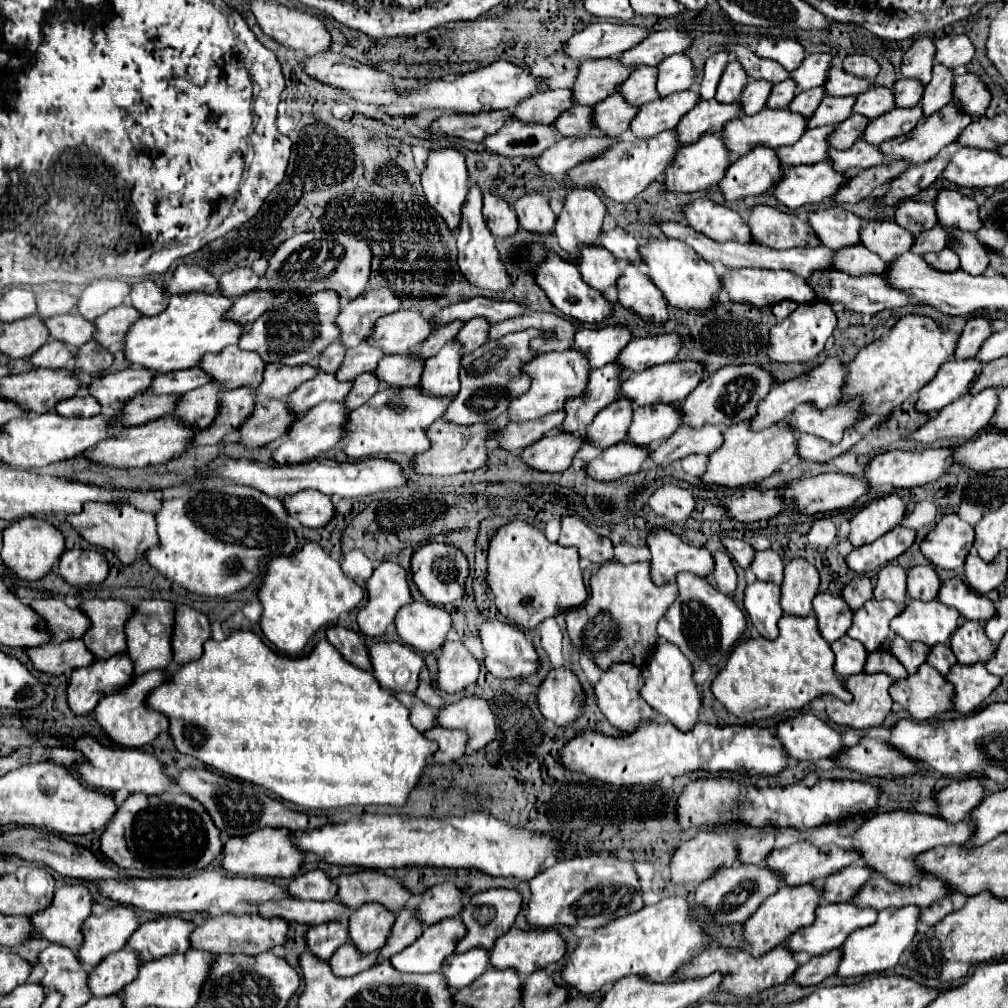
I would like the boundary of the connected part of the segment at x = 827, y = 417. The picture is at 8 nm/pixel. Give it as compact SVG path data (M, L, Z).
M844 402L824 410L812 410L812 406L798 406L788 420L790 428L796 432L806 432L812 436L820 436L828 442L838 442L840 434L846 428L852 428L860 422L858 402Z

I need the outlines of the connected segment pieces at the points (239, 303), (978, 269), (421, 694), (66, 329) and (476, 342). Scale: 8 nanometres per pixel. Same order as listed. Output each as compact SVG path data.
M262 290L262 292L250 292L250 294L244 294L240 298L234 300L234 304L230 306L230 310L224 314L224 318L232 320L232 322L240 322L242 326L246 324L252 324L258 316L262 316L268 306L272 304L272 300L276 298L276 294L268 292L268 290Z
M960 234L960 242L956 242L954 252L960 256L960 268L968 274L984 274L990 264L988 250L976 240L974 234Z
M422 670L422 674L420 674L422 678L420 678L420 686L418 686L418 690L416 690L416 696L422 700L422 702L426 702L430 708L434 708L434 710L440 710L440 708L444 708L444 698L436 692L436 688L434 688L434 684L432 684L432 678L430 678L430 672L428 670Z
M68 312L68 314L50 316L44 320L44 324L52 340L64 342L68 346L80 346L80 342L92 340L92 324L80 318L80 314Z
M472 318L464 322L460 332L454 336L454 340L462 346L462 356L474 352L478 346L482 346L488 340L488 322L484 318Z

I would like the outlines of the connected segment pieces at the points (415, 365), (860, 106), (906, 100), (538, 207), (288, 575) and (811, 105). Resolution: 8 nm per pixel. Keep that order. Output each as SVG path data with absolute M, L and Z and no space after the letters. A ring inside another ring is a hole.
M410 354L404 356L388 356L378 362L374 370L376 378L390 388L408 388L416 386L416 378L420 378L420 366L424 362L414 360Z
M872 86L866 92L856 96L856 102L852 106L854 114L862 114L866 118L876 118L880 114L886 114L888 110L892 110L892 90L884 88L884 86Z
M900 78L894 82L894 106L896 108L914 108L920 102L924 86L910 78Z
M528 194L528 198L520 198L514 206L518 224L530 234L540 234L540 236L550 236L554 234L554 214L548 206L546 198L540 198L540 194Z
M310 542L292 556L272 558L258 598L264 606L260 620L264 636L278 650L290 656L300 656L308 640L320 628L332 626L342 612L358 608L364 598L364 590L342 572L338 560L330 558L316 542Z
M812 88L812 90L804 90L804 92L798 92L794 96L794 100L790 102L788 110L790 112L796 112L796 114L802 114L804 118L810 118L816 110L816 106L820 104L820 98L824 98L824 90L820 88Z

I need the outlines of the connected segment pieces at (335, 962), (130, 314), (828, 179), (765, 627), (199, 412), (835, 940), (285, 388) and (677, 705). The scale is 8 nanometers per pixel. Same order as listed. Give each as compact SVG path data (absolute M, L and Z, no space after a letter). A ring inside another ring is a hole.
M348 942L344 946L340 946L340 950L336 950L332 954L332 958L328 960L332 974L336 974L338 978L346 978L346 976L356 976L364 970L368 970L370 966L376 964L378 951L369 954L360 954L358 950L354 950L354 946Z
M120 304L108 312L104 312L102 316L94 318L94 340L106 348L112 356L120 354L120 349L126 335L121 336L122 332L128 332L128 326L140 318L140 314L136 314L136 310L132 310L130 304Z
M828 160L818 162L816 166L792 166L784 168L782 180L774 186L772 194L786 208L796 210L804 204L822 202L836 194L836 186L846 182L846 174L832 170Z
M754 582L746 588L744 606L750 622L756 626L762 638L774 640L778 636L778 620L782 618L780 586L770 582Z
M210 382L178 396L172 416L184 420L192 428L200 428L200 430L208 428L218 410L218 404L216 404L218 392L220 390L216 390L216 386L212 386Z
M842 902L842 904L824 904L824 906L818 906L816 908L816 920L806 926L806 928L800 928L796 930L788 940L786 940L786 950L790 950L792 954L798 954L798 952L806 952L810 956L820 956L820 954L826 954L830 950L836 950L844 944L844 940L858 928L864 928L864 926L870 926L876 922L876 910L864 910L864 908L858 908L858 906L852 906L850 902Z
M266 364L264 368L264 380L254 390L256 396L282 400L286 398L300 382L306 382L308 378L314 378L316 370L312 366L280 366L280 364Z
M670 642L656 644L656 650L652 654L652 662L648 662L642 668L644 674L644 690L642 698L662 716L668 718L678 730L688 732L698 722L698 712L702 708L702 694L696 688L696 682L692 678L692 664L688 658L678 650L678 646L672 646Z

